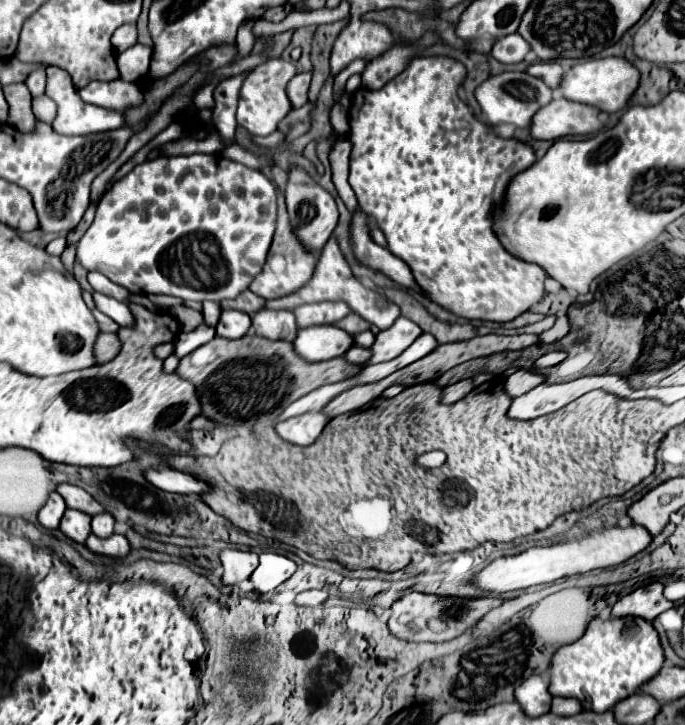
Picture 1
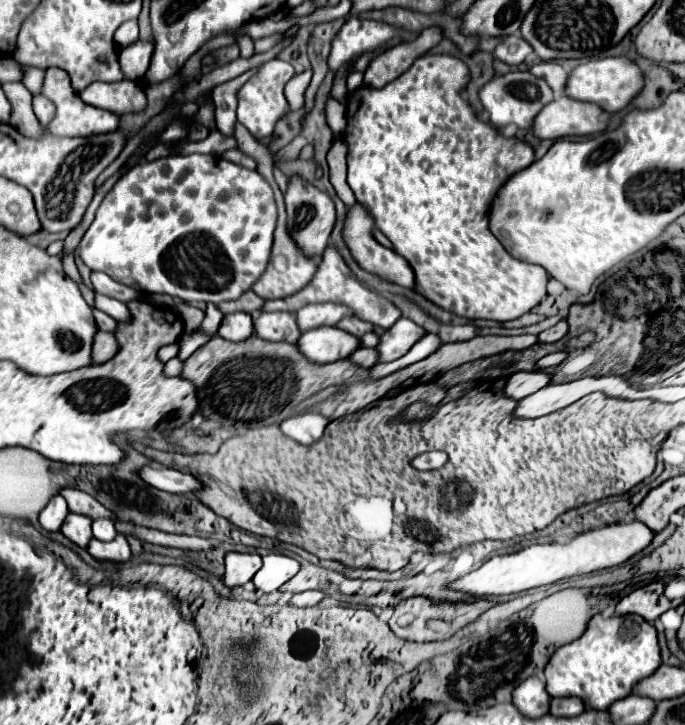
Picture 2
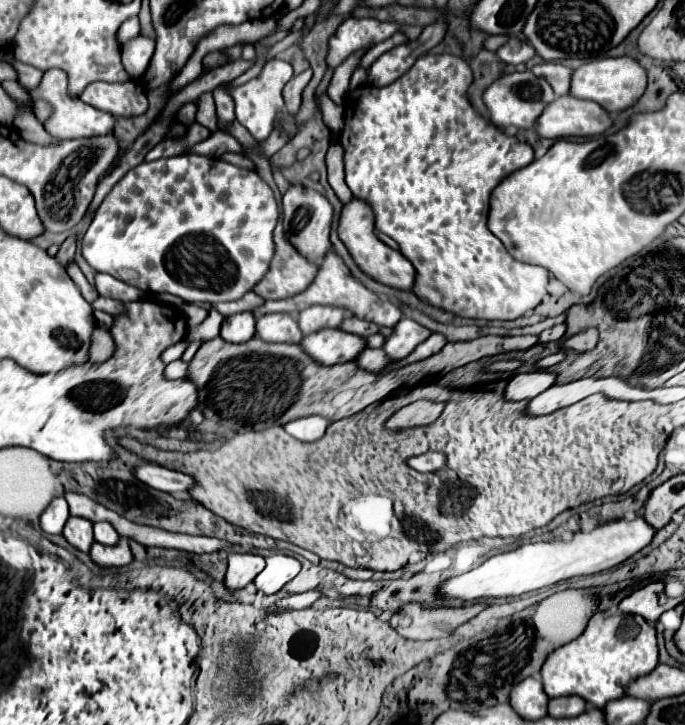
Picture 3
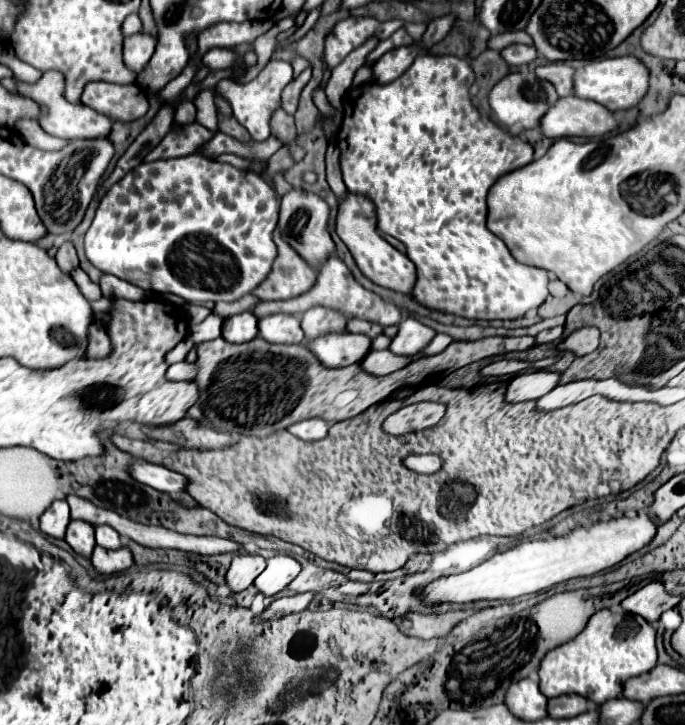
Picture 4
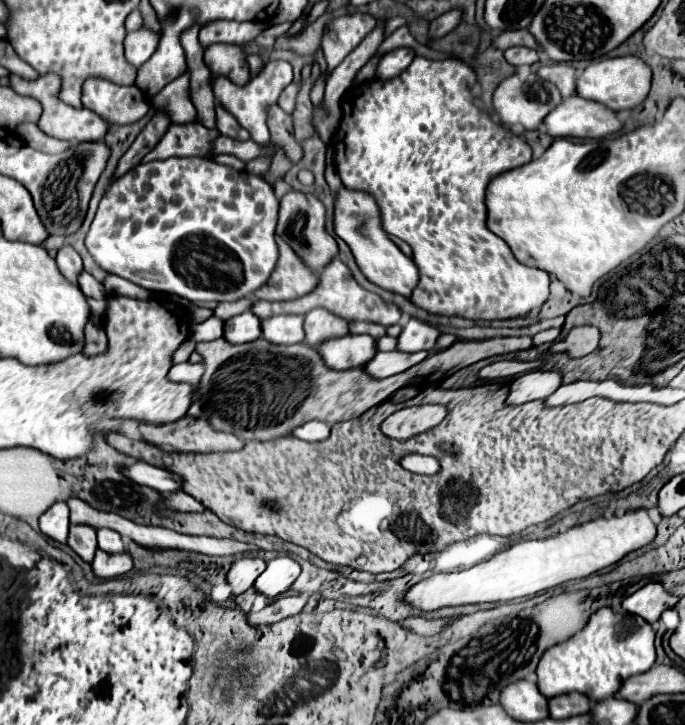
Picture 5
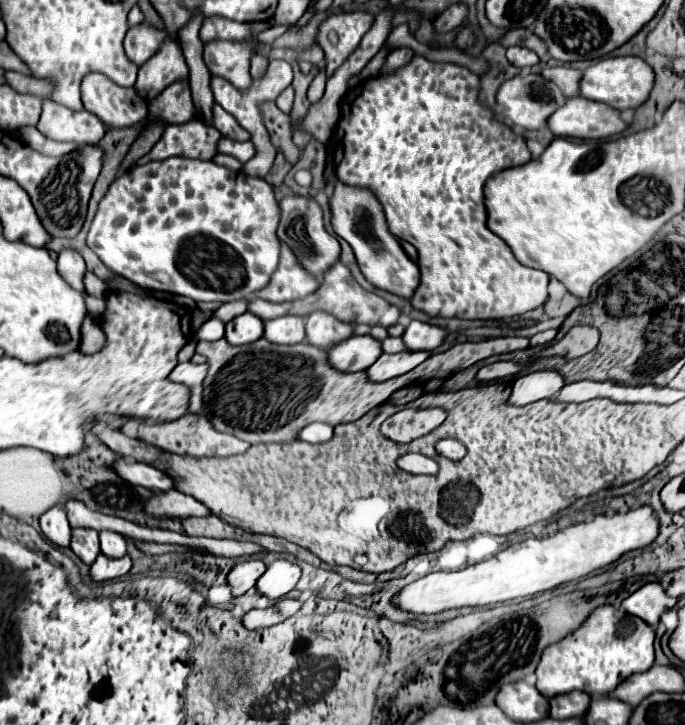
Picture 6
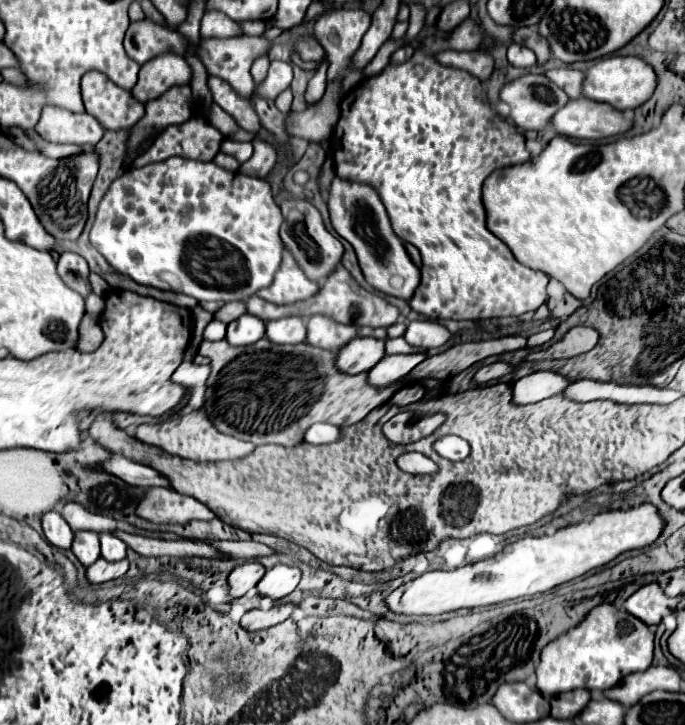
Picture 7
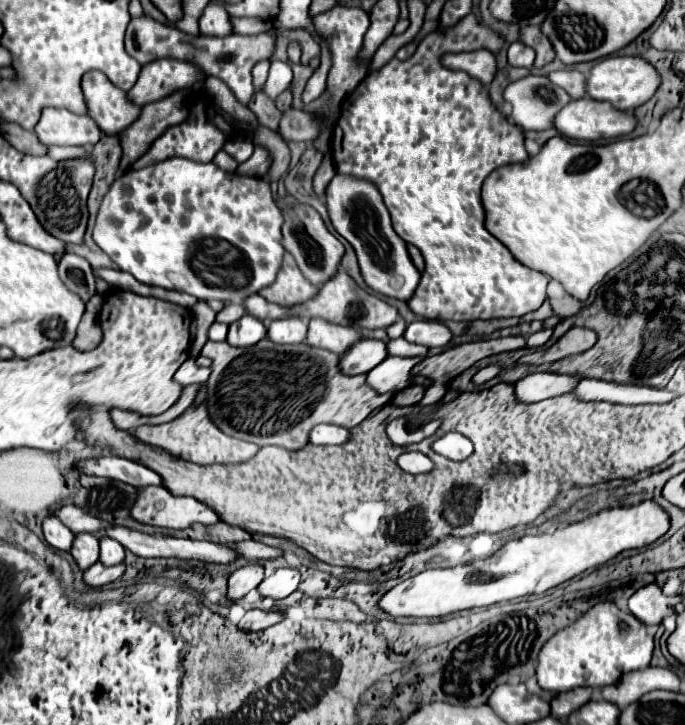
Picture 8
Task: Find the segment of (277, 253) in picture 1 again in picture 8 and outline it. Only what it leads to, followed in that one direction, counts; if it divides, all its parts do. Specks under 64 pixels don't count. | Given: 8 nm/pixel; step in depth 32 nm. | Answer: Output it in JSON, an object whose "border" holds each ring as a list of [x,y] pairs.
{"border":[[[284,252],[284,260],[282,260],[276,280],[270,286],[262,288],[260,296],[278,306],[294,306],[294,304],[302,304],[310,300],[316,292],[318,288],[314,284],[308,284],[308,280],[304,280],[292,256]]]}

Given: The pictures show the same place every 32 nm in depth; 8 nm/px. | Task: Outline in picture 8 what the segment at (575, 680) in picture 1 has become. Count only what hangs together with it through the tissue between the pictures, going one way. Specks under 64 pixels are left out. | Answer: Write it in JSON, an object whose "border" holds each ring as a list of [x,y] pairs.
{"border":[[[600,602],[600,604],[592,606],[588,612],[584,612],[580,618],[576,618],[570,626],[558,630],[542,646],[542,650],[538,654],[538,666],[536,666],[538,684],[544,690],[552,690],[552,692],[566,692],[576,686],[588,686],[588,684],[602,688],[602,686],[614,684],[618,680],[618,670],[624,674],[624,672],[646,668],[650,664],[652,650],[654,650],[652,636],[648,634],[646,626],[638,618],[634,618],[628,612],[622,612],[614,602]]]}

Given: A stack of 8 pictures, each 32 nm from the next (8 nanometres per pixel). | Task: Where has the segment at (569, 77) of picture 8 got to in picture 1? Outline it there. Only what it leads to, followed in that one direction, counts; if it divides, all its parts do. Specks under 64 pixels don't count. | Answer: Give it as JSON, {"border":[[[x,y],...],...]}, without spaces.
{"border":[[[536,62],[536,64],[528,66],[528,74],[542,78],[556,92],[560,88],[560,80],[564,76],[564,70],[556,62]]]}

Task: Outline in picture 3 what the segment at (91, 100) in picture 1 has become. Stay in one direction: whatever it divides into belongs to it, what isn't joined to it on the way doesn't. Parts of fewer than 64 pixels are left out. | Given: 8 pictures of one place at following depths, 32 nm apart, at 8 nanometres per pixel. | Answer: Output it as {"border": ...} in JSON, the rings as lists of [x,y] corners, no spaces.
{"border":[[[92,82],[82,92],[80,100],[92,108],[112,114],[114,118],[140,116],[148,110],[146,92],[138,82],[124,82],[124,84]]]}

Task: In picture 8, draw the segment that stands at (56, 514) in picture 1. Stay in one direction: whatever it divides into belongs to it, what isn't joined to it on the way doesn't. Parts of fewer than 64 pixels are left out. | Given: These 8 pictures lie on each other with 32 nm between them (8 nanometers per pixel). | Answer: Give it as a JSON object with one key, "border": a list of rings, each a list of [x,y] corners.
{"border":[[[48,516],[42,524],[42,532],[44,532],[44,540],[48,546],[60,550],[60,552],[68,552],[74,540],[74,534],[68,532],[68,528],[64,528],[64,524],[60,524],[56,518]]]}

